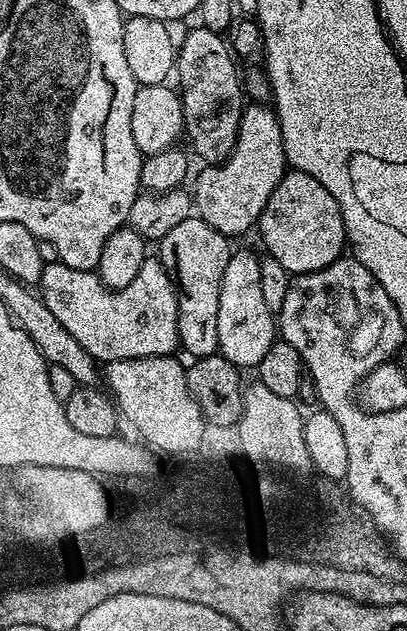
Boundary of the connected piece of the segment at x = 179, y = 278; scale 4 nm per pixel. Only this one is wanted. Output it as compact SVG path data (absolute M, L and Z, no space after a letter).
M197 215L177 223L169 235L157 243L157 260L171 276L177 295L177 331L182 352L192 353L192 358L213 357L219 353L217 339L217 303L221 299L221 279L225 275L225 263L233 252L228 234L218 233L209 223Z

